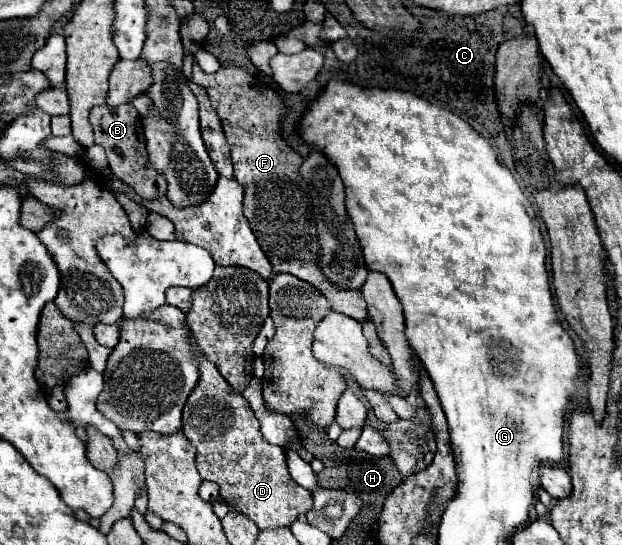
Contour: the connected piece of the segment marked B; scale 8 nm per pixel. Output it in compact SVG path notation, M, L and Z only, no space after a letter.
M107 104L95 106L91 110L91 126L95 130L95 144L105 148L107 158L109 158L109 168L117 178L129 184L145 200L155 200L155 198L165 196L167 180L149 162L141 116L131 104L121 104L115 108Z

